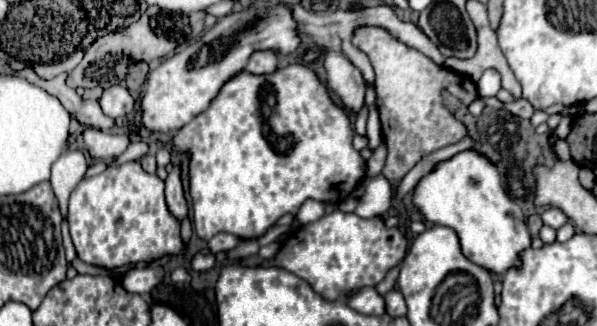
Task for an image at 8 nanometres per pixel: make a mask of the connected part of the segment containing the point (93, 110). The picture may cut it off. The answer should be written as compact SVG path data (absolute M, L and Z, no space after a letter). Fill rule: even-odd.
M20 70L16 72L24 78L28 78L30 82L42 86L44 90L48 90L52 96L60 98L62 106L70 112L72 118L76 118L82 126L90 126L90 128L98 128L98 130L110 130L114 126L114 120L104 116L98 100L88 100L82 98L74 88L66 86L66 78L58 76L54 80L40 80L32 70Z

